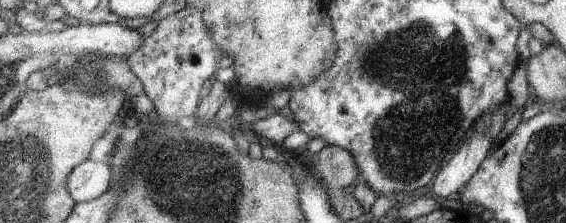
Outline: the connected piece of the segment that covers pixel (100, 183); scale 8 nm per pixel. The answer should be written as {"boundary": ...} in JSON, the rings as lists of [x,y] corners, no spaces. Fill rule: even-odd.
{"boundary":[[[88,159],[69,176],[68,188],[76,202],[91,201],[108,190],[111,168],[106,163]]]}

